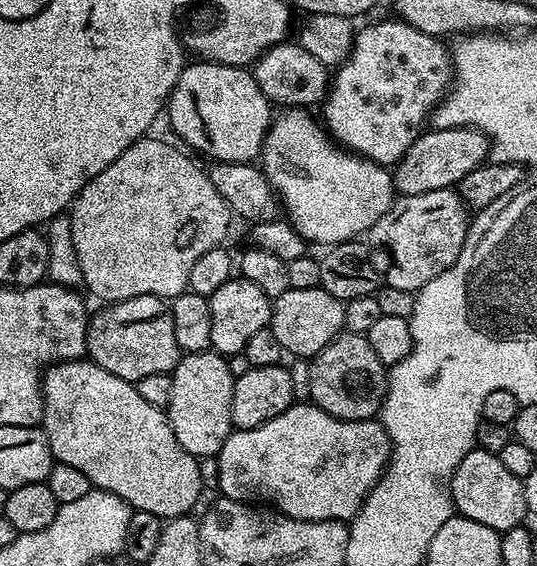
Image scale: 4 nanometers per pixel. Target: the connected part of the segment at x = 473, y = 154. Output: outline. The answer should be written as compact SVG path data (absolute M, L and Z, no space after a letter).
M467 126L459 128L426 129L407 148L407 152L392 167L393 188L398 195L422 194L456 187L476 166L482 165L489 154L489 142L478 130Z

